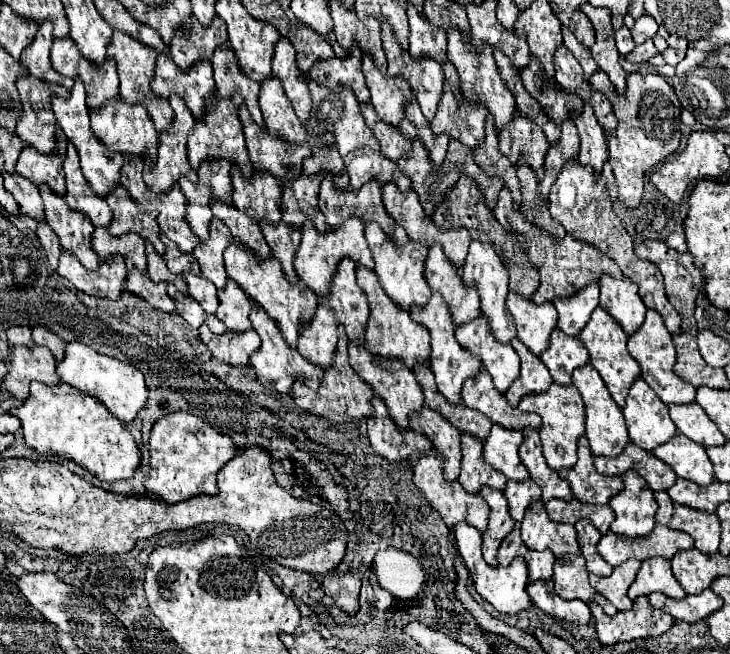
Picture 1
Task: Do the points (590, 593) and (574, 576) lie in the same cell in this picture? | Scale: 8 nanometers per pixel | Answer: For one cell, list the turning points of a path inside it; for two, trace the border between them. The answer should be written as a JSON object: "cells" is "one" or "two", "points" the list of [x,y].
{"cells":"one","points":[[583,584]]}

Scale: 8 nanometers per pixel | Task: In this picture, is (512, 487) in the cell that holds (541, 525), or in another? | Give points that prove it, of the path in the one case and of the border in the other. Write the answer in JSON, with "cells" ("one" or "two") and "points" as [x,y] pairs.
{"cells":"two","points":[[518,523],[521,523],[523,521],[527,508],[535,500],[541,499]]}

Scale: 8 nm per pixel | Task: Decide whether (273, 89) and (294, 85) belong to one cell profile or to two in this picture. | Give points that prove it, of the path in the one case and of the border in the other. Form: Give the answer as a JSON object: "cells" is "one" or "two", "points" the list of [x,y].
{"cells":"two","points":[[272,75],[277,76],[283,83],[285,94],[287,98],[291,99],[295,112],[299,115],[301,122],[306,123]]}

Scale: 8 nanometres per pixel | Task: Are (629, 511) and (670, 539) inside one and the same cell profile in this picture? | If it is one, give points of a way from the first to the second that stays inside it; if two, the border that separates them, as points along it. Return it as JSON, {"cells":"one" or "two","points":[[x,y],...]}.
{"cells":"two","points":[[610,529],[611,532],[622,534],[623,536],[646,536],[653,531],[656,523]]}

